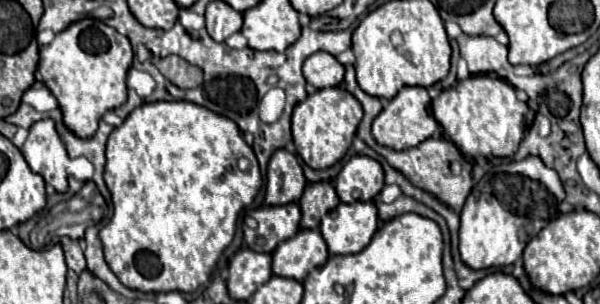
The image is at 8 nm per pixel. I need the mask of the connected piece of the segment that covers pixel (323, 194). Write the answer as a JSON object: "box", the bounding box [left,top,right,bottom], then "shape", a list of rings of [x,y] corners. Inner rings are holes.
{"box":[298,181,340,229],"shape":[[[328,181],[308,183],[302,199],[298,201],[302,209],[300,229],[318,229],[320,219],[340,203],[334,187]]]}

